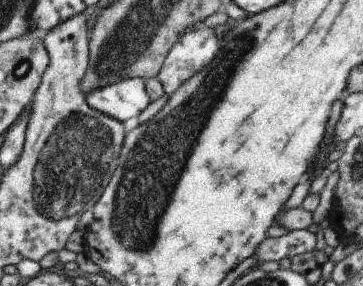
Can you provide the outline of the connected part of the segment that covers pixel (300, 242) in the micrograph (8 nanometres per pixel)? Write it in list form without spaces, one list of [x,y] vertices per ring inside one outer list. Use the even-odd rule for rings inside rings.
[[[306,229],[290,230],[278,238],[268,238],[262,240],[256,250],[254,258],[257,263],[267,261],[279,261],[283,258],[292,259],[292,256],[309,252],[315,248],[316,234]]]

